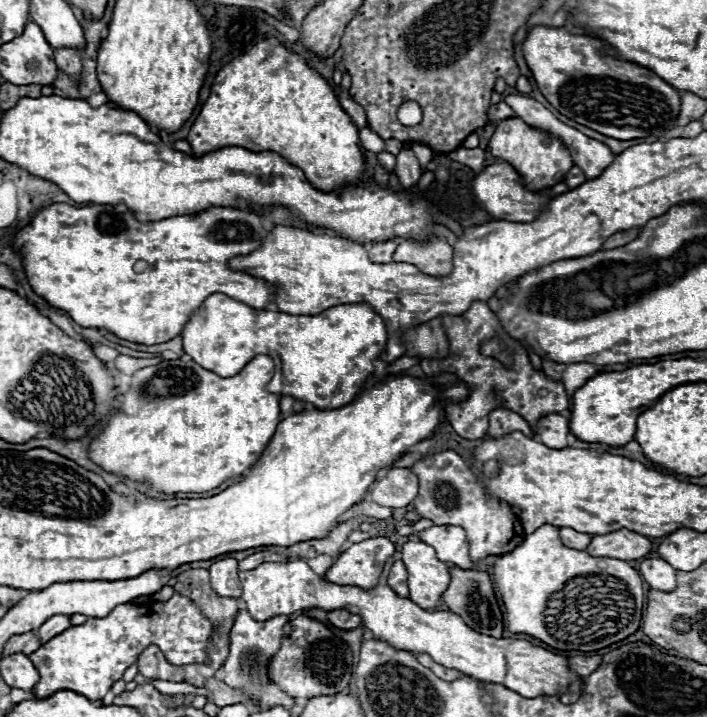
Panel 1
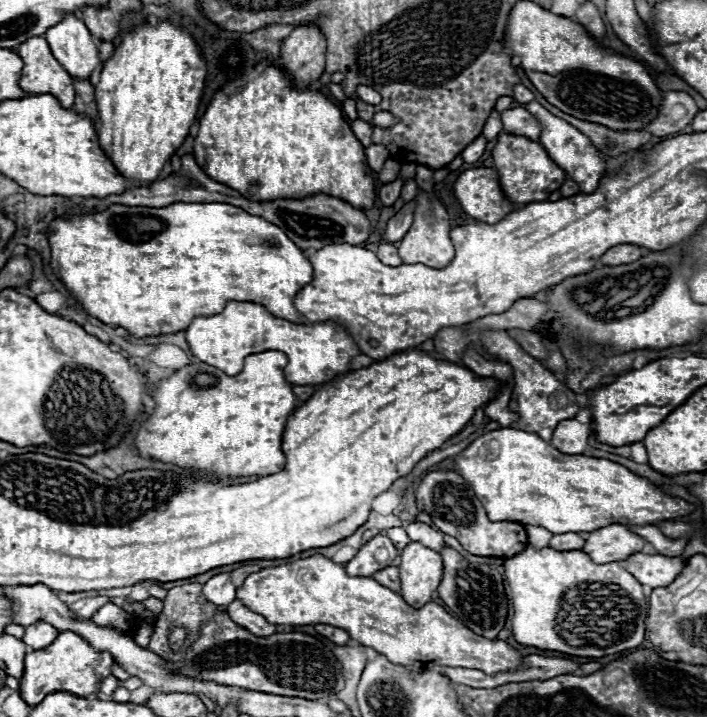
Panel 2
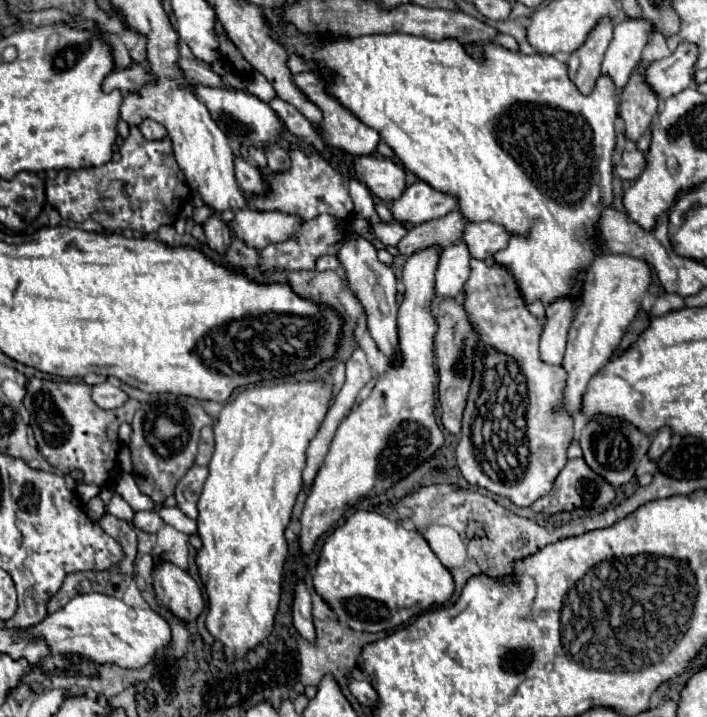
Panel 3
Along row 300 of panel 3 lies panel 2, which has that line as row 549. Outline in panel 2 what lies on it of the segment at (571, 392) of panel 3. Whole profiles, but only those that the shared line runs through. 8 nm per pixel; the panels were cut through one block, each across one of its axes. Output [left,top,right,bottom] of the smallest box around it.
[582,524,646,564]

